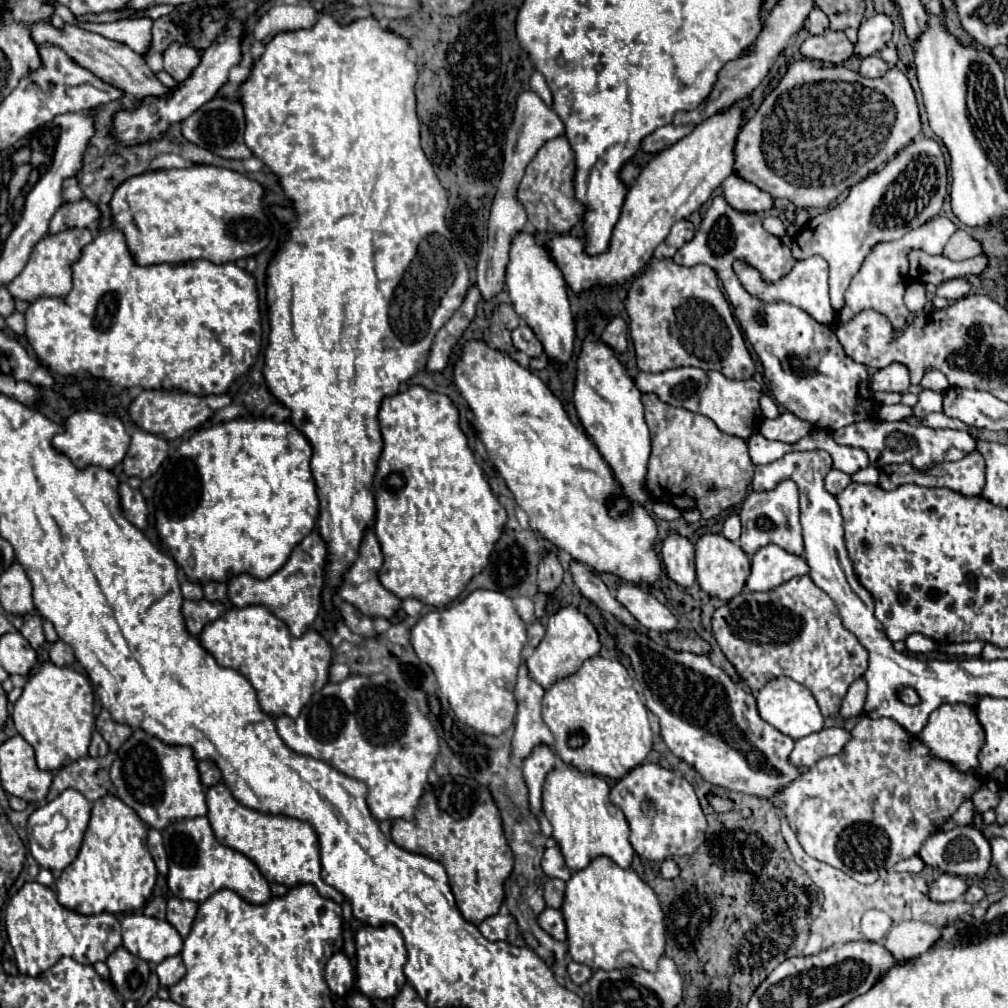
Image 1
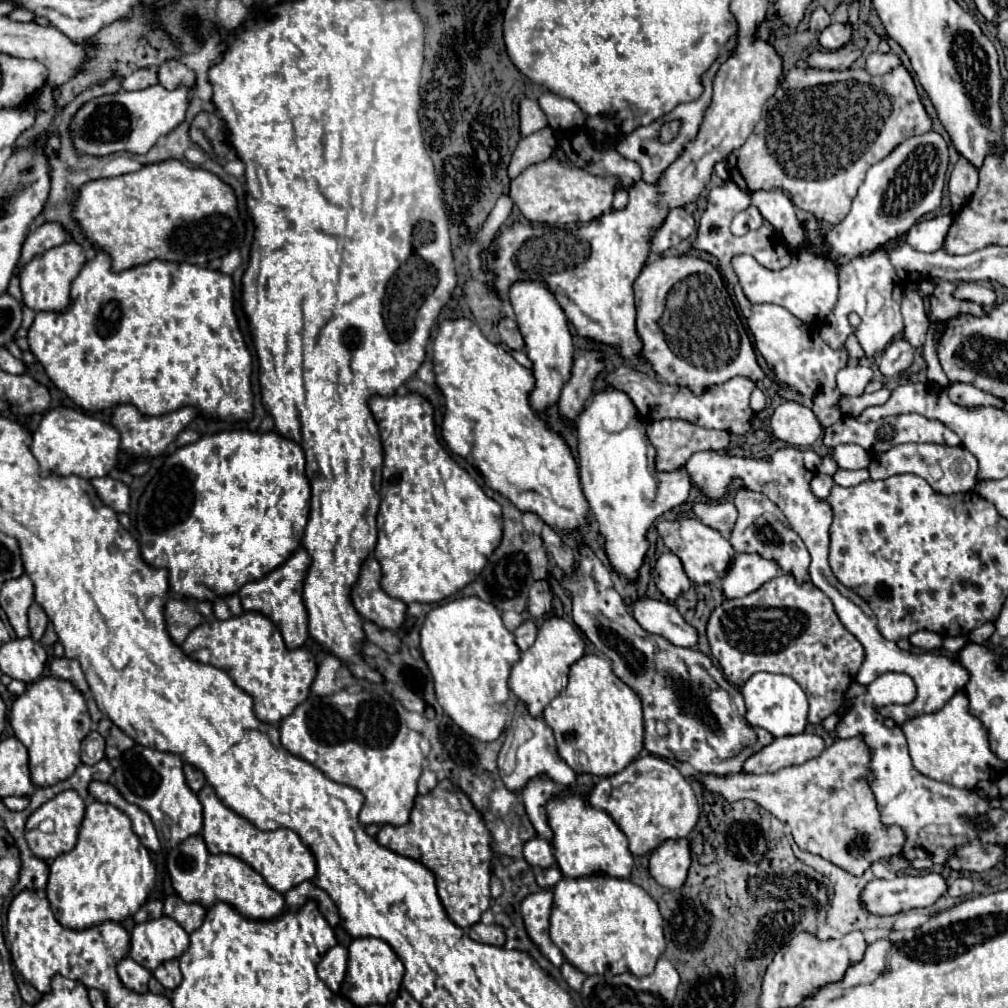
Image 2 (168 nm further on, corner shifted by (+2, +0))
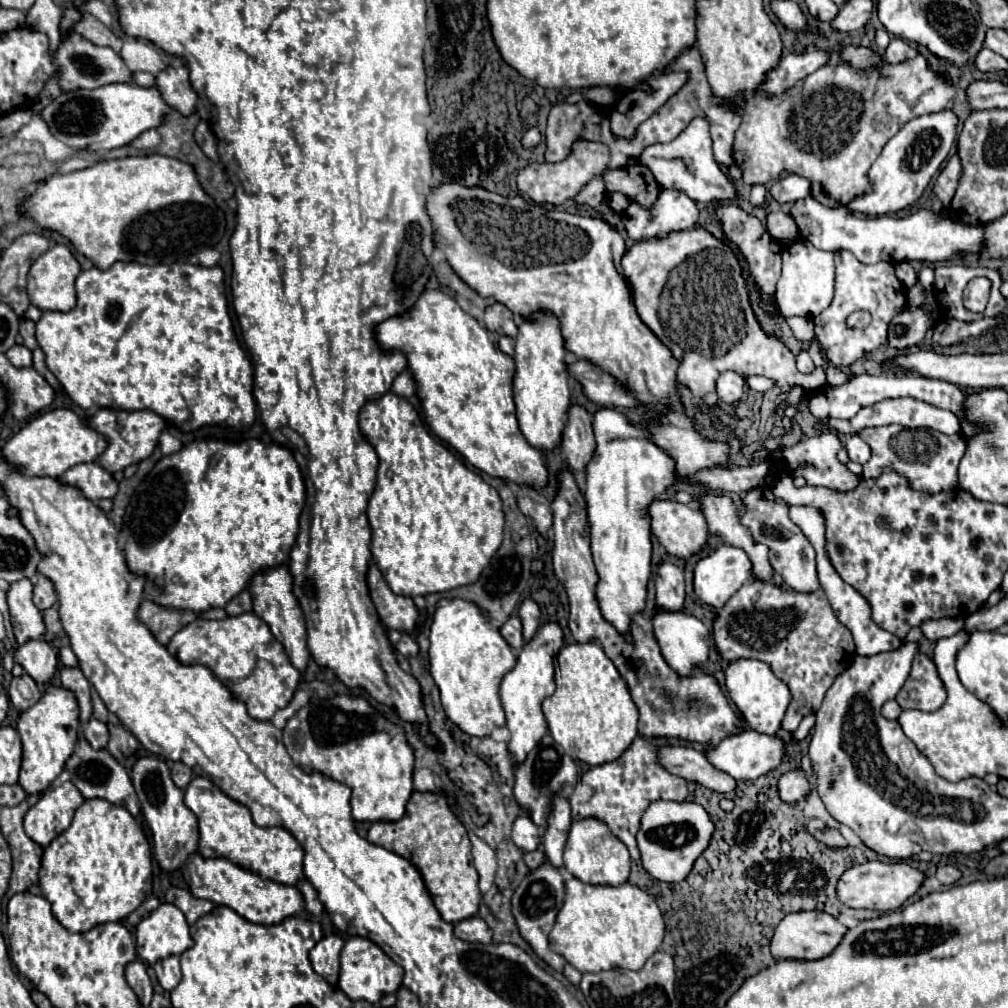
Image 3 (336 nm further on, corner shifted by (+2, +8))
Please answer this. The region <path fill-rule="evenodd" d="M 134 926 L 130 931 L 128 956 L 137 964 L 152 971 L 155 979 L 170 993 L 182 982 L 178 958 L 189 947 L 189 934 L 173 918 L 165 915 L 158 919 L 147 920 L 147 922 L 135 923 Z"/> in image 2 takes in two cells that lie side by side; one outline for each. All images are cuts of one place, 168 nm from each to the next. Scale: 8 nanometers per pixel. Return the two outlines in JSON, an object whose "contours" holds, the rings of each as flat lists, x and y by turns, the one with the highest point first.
{"contours":[[[169,916,134,926,128,956,149,971,155,971,163,962,178,959,189,947,189,934]],[[173,959,161,963,158,968,155,968,155,971,152,971,152,975,170,993,182,982,179,960]]]}

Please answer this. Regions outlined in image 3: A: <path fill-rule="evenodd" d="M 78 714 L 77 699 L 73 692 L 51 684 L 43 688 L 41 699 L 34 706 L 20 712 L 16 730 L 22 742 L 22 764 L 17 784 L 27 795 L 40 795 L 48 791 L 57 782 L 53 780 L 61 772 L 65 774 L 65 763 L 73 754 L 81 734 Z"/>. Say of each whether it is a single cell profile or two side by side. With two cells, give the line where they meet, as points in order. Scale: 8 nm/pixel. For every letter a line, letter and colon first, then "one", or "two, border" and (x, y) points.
A: one

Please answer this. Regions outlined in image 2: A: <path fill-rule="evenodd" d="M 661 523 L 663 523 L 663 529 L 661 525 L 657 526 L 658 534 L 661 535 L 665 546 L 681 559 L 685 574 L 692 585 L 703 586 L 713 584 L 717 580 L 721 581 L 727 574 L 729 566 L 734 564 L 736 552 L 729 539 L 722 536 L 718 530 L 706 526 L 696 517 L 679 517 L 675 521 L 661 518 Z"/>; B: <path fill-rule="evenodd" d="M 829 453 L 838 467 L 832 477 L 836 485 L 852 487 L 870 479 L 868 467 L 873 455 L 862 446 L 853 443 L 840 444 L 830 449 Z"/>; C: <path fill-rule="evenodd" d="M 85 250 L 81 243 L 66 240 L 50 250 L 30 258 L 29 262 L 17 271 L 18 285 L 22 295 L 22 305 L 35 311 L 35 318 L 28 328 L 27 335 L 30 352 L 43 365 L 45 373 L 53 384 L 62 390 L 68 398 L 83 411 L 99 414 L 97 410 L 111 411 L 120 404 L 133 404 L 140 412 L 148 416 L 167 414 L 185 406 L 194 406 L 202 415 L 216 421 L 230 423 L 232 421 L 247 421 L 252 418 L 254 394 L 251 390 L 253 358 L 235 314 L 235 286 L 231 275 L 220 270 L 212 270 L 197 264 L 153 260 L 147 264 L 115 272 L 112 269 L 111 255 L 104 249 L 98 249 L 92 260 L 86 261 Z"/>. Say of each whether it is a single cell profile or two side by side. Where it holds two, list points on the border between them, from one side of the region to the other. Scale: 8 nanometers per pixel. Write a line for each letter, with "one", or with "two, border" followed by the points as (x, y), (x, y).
A: one
B: two, border (838, 468), (853, 469), (867, 469)
C: two, border (86, 261), (72, 279), (69, 289), (69, 303), (59, 310), (40, 310), (35, 313)

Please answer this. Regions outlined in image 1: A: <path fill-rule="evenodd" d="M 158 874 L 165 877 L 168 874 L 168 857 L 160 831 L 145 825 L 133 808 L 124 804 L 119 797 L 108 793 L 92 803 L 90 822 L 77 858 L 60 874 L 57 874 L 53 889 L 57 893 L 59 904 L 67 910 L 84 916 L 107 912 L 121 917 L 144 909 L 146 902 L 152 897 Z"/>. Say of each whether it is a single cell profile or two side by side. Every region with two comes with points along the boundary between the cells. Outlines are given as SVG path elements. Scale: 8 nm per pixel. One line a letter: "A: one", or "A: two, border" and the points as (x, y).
A: two, border (148, 827), (146, 848), (152, 857), (158, 873)

